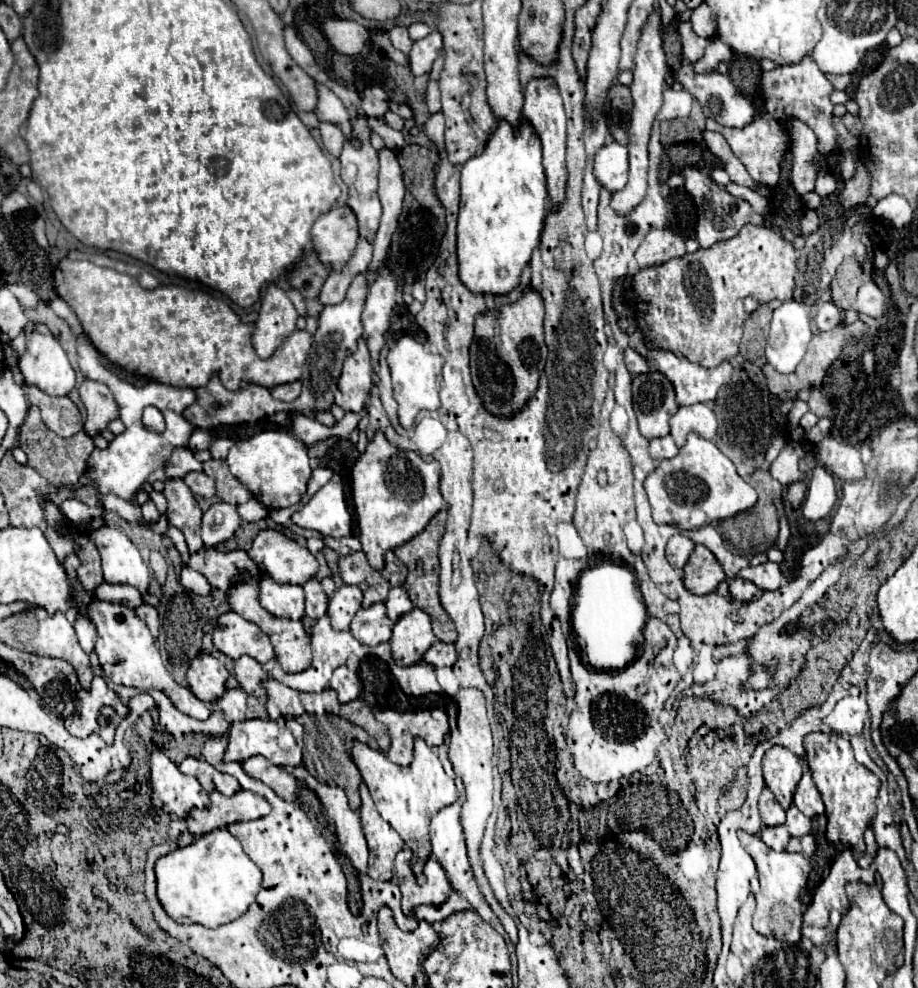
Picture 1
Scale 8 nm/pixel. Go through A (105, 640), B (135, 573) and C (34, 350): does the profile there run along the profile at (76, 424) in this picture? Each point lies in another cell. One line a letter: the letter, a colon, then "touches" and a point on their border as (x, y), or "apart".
A: apart
B: apart
C: touches (45, 391)

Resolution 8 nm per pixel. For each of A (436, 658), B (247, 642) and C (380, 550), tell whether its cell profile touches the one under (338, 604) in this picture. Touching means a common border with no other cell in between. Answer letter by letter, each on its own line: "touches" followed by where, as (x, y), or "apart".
A: apart
B: apart
C: apart

